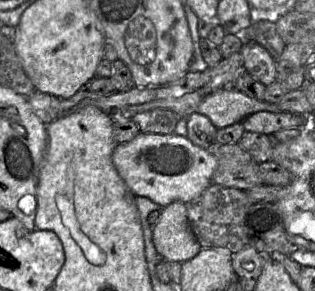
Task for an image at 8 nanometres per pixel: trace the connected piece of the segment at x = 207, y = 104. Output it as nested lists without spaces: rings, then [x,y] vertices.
[[[224,87],[206,95],[198,106],[197,111],[207,116],[219,129],[237,122],[242,122],[247,116],[255,112],[280,112],[281,109],[278,104],[251,98],[233,87]]]

